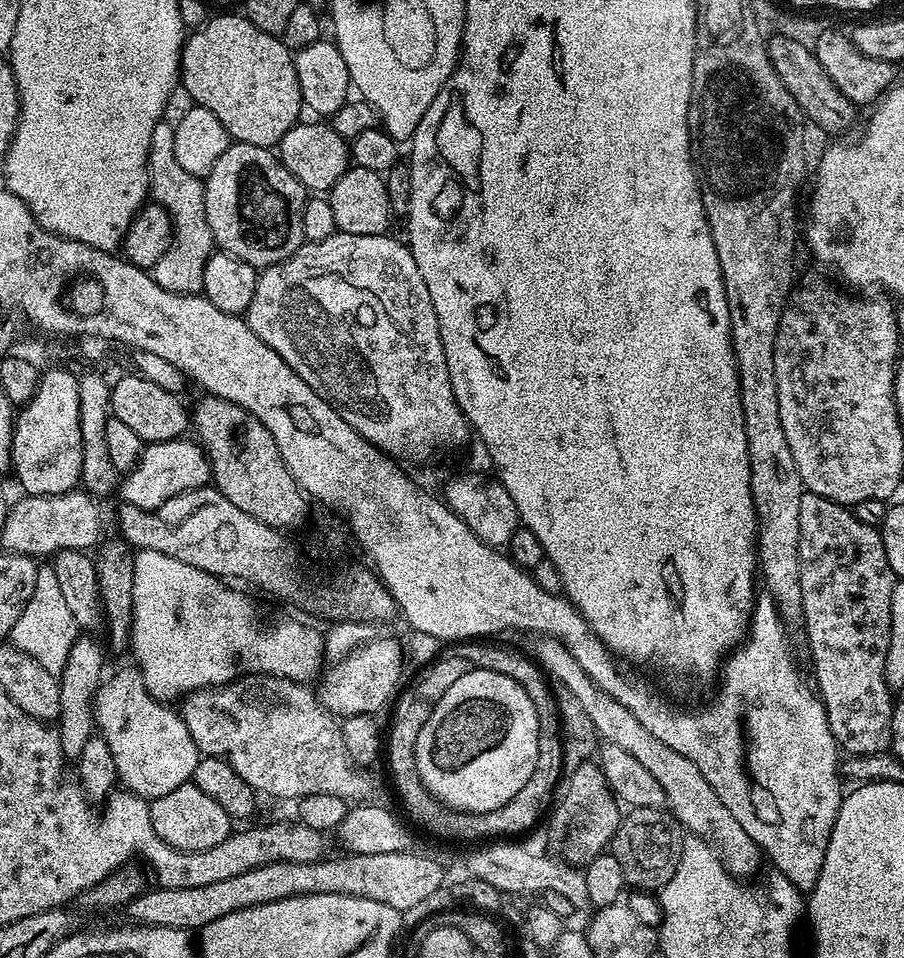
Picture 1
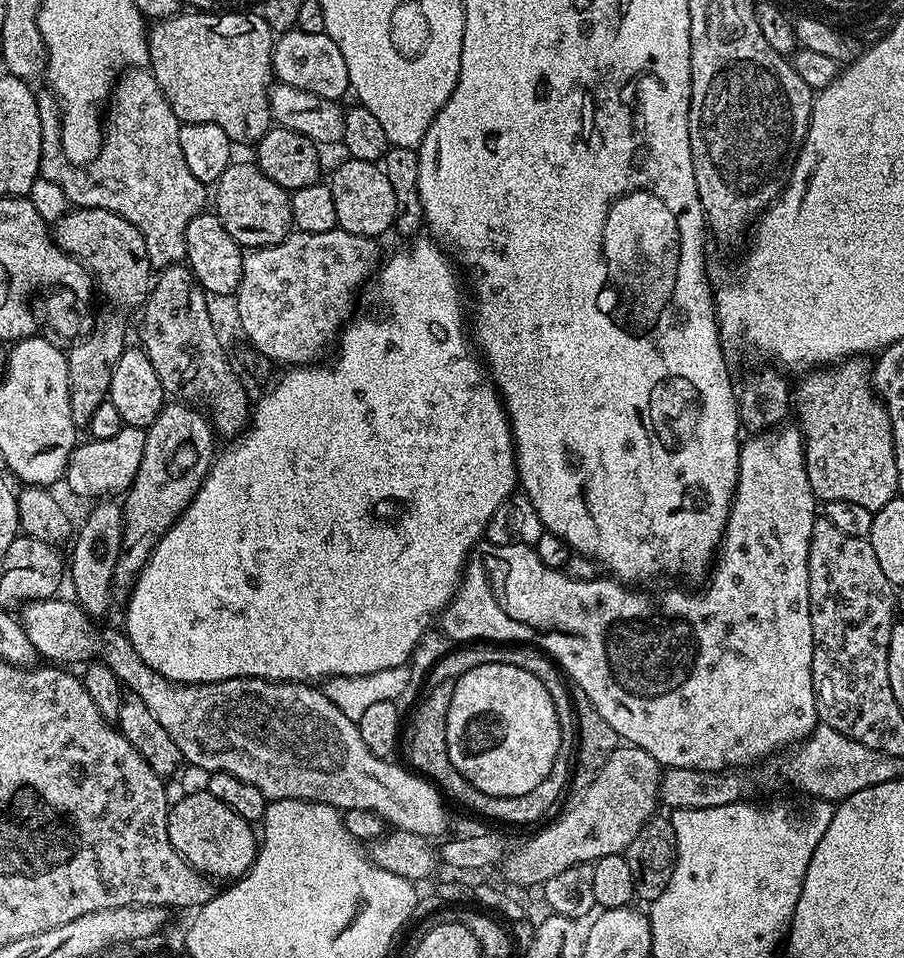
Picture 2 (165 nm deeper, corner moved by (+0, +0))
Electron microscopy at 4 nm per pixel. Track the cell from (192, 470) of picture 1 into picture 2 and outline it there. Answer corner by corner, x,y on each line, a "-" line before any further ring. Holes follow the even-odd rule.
125,426
118,434
114,434
114,438
102,438
101,440
88,438
85,441
85,444
84,441
77,443
68,459
66,481
68,480
69,490
76,496
94,496
93,498
112,498
116,496
115,492
127,493
138,474
138,466
142,466
142,450
146,446
145,429

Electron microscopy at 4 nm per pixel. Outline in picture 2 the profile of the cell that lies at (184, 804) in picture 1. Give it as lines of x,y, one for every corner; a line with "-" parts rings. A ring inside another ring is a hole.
206,790
182,797
168,810
168,829
174,850
182,854
187,864
209,878
229,876
227,879
235,882
252,869
258,851
258,832
252,828
255,827
249,820
234,814
226,802
218,802
218,798

